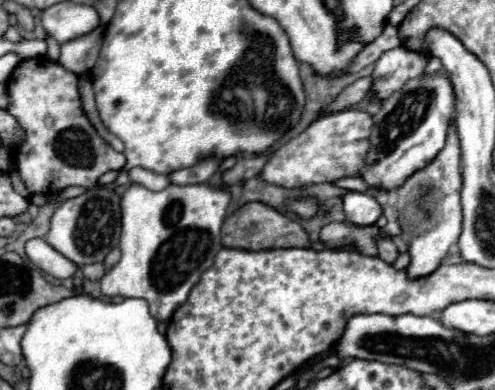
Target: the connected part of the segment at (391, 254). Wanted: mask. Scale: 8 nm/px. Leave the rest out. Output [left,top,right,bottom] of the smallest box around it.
[378,239,398,263]

